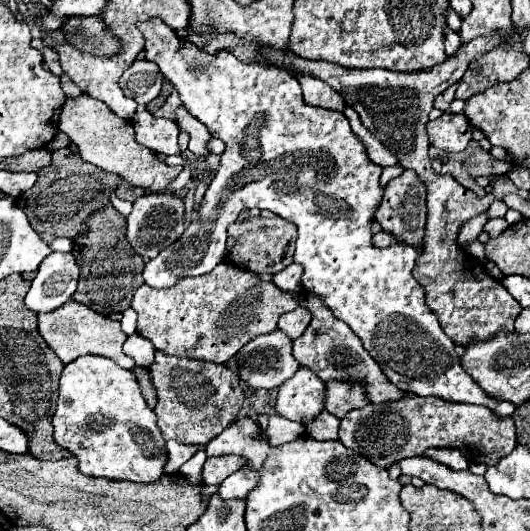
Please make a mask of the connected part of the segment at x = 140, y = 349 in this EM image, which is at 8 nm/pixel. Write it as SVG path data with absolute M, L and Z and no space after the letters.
M133 333L131 337L127 337L127 341L125 341L125 345L123 345L123 351L125 351L131 359L135 359L135 363L137 363L139 367L147 367L147 365L153 363L153 353L155 353L153 345L151 345L145 337L141 337L141 335L137 335L137 333Z

